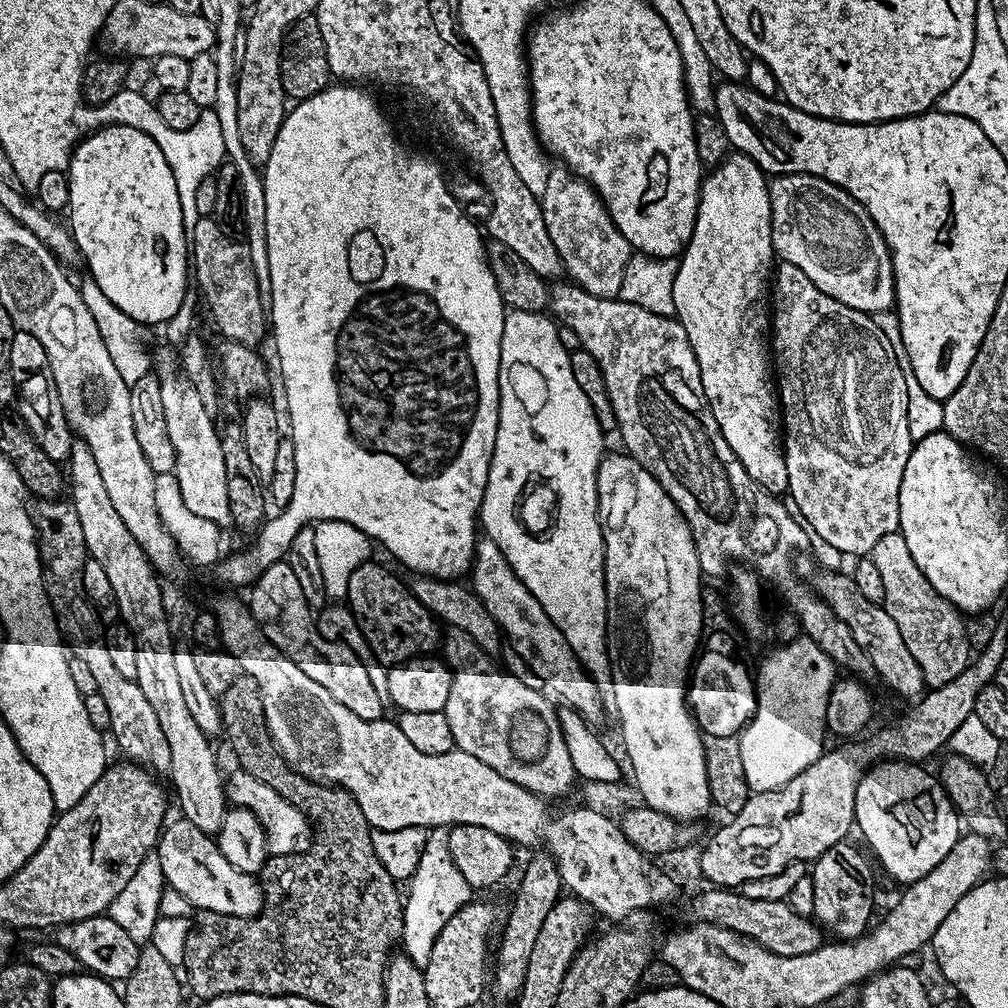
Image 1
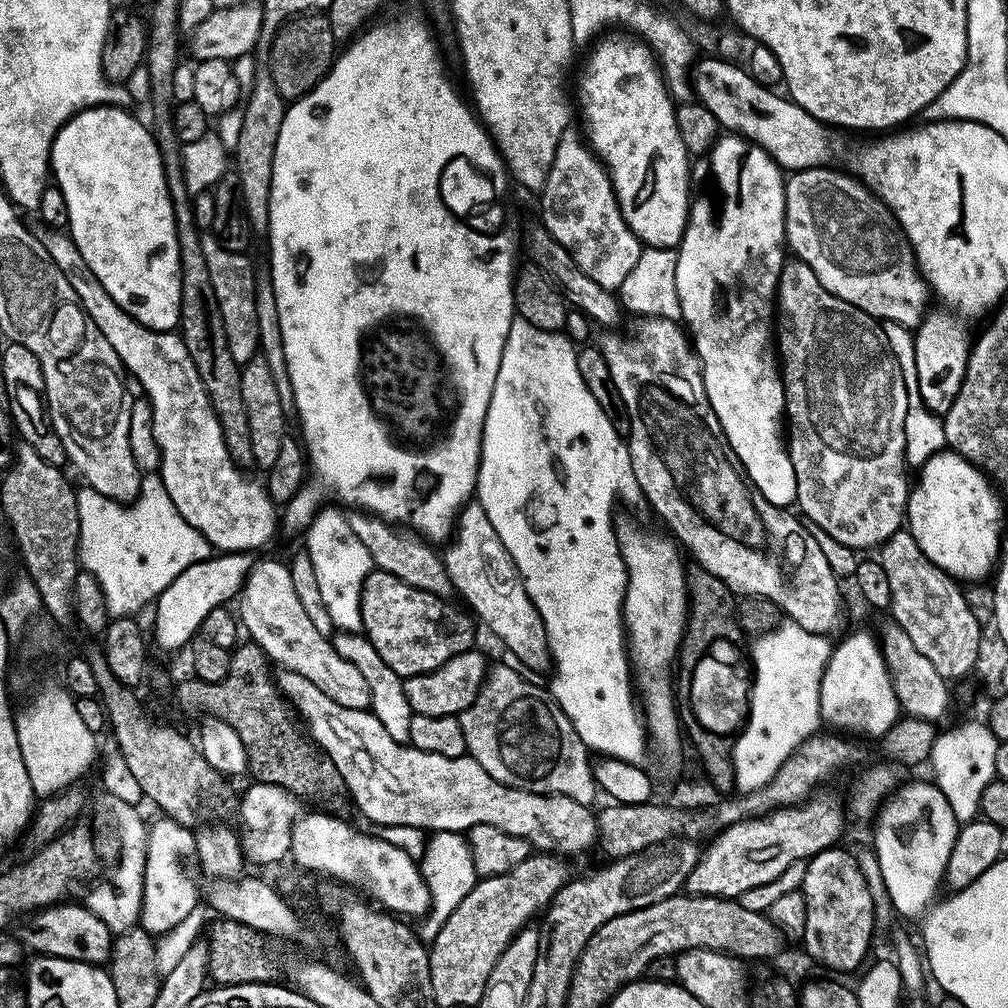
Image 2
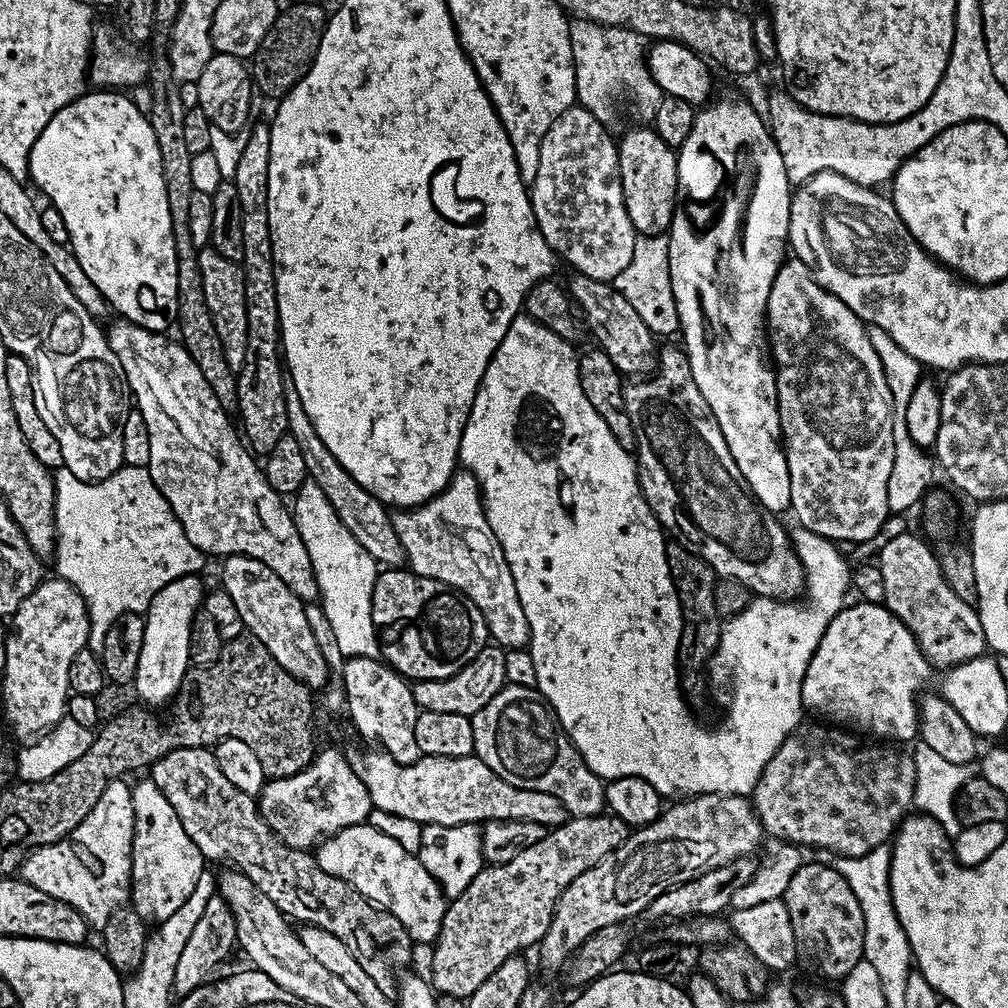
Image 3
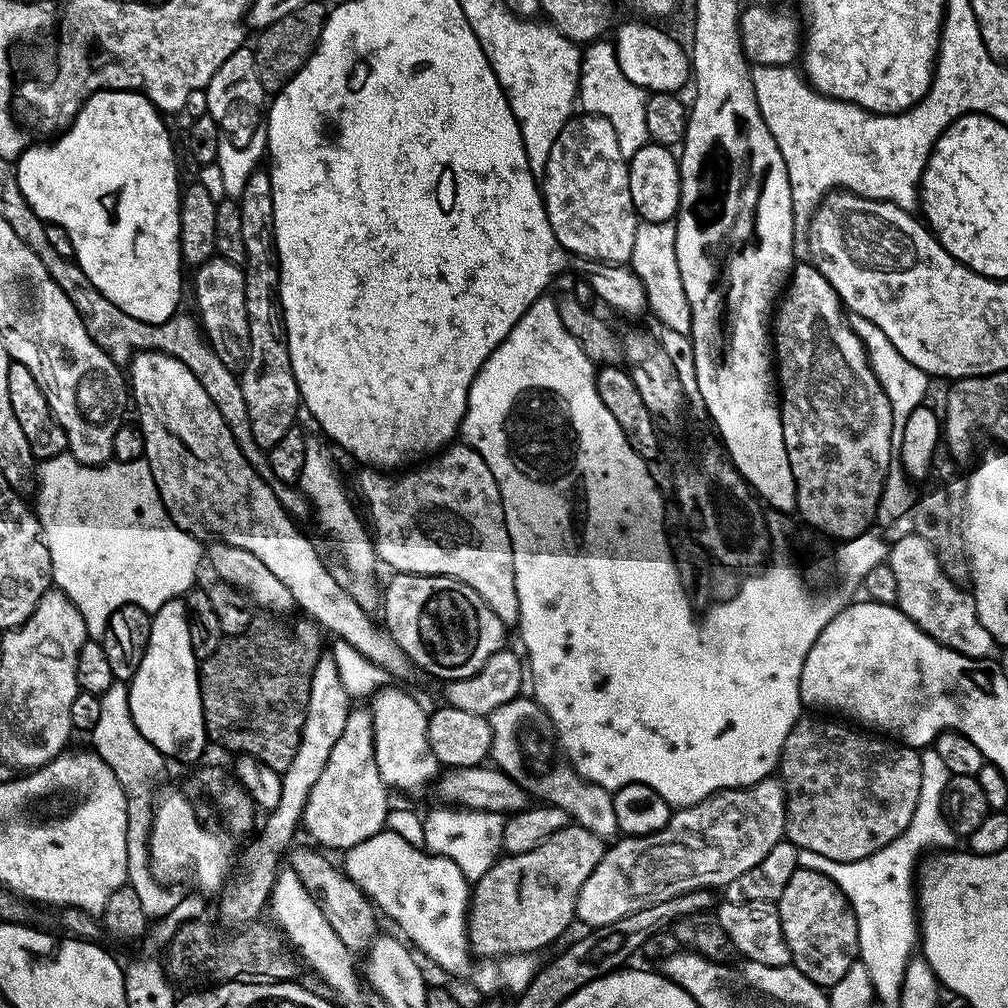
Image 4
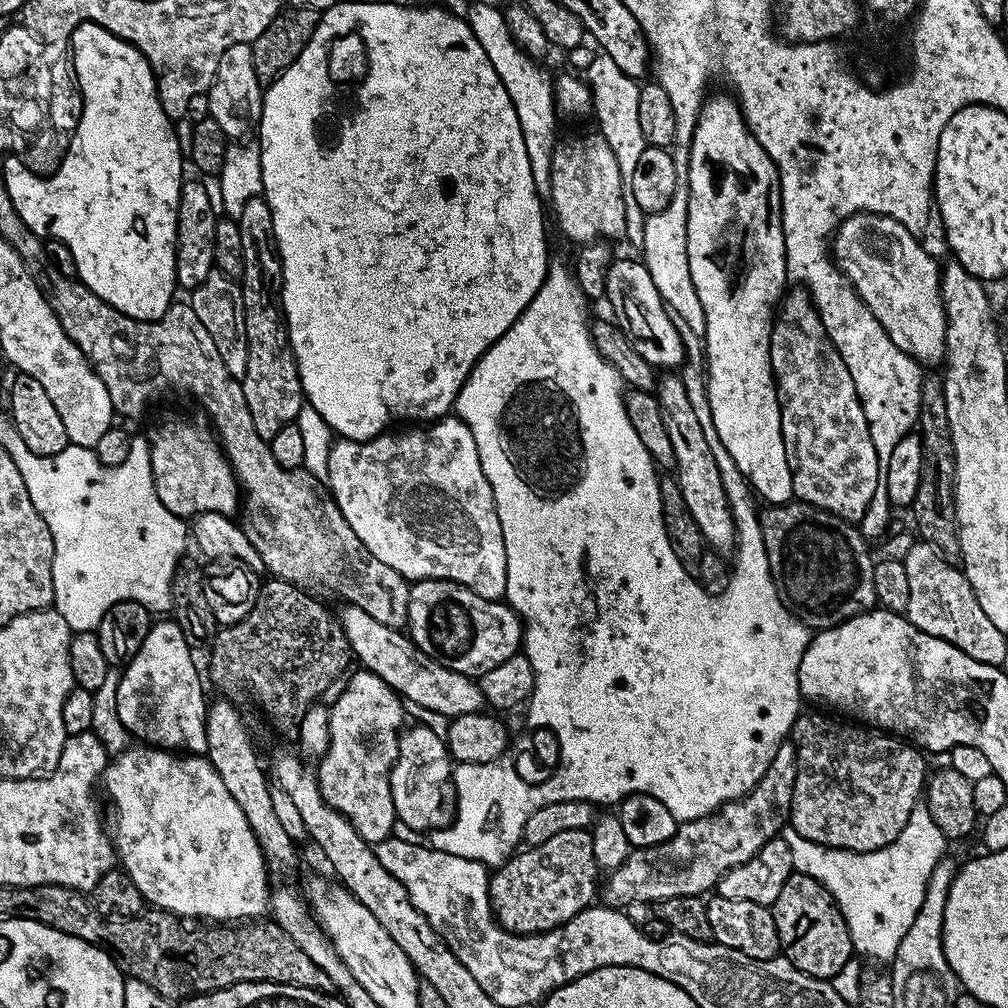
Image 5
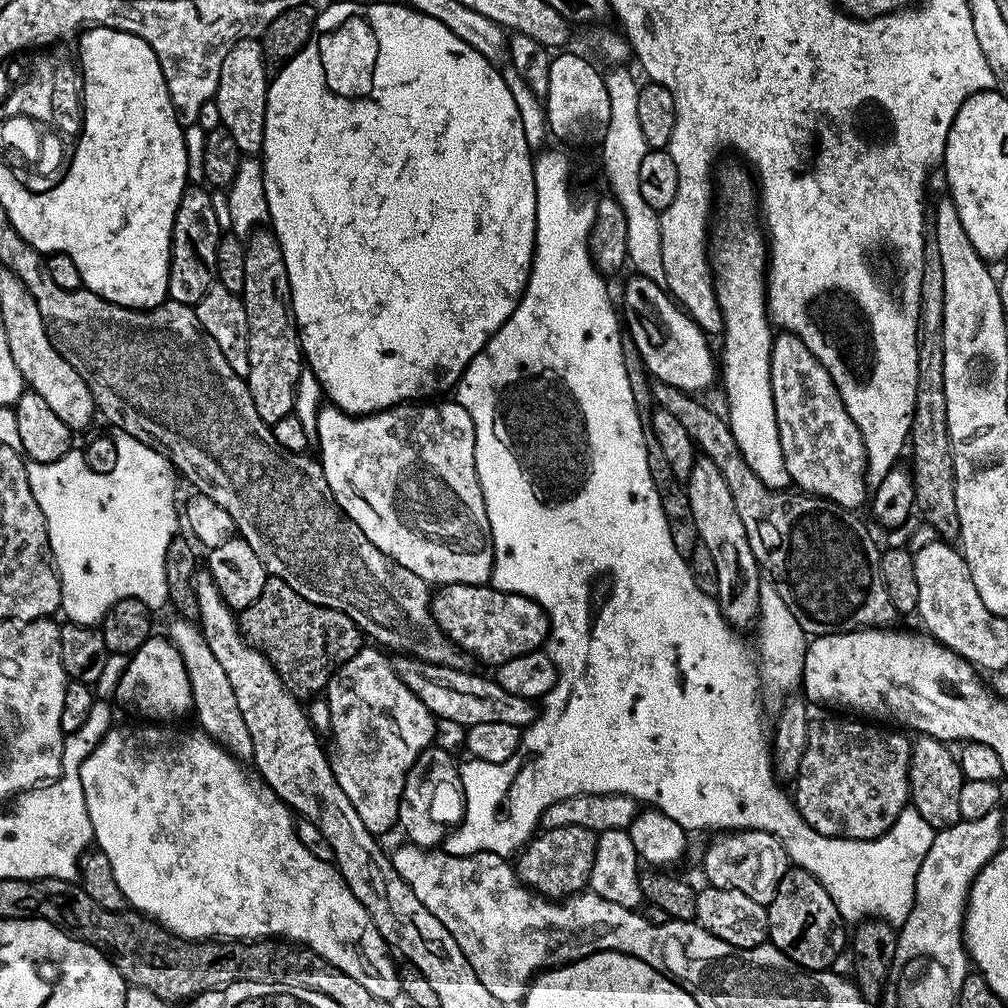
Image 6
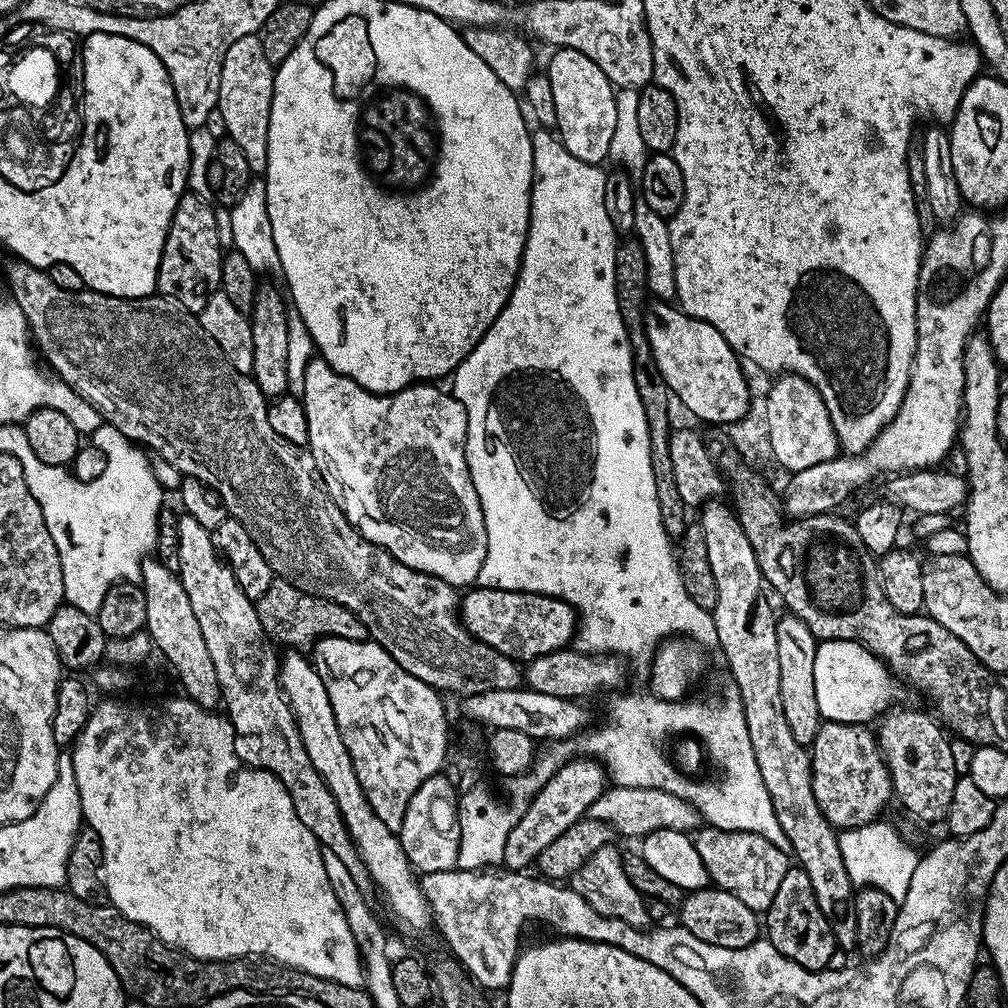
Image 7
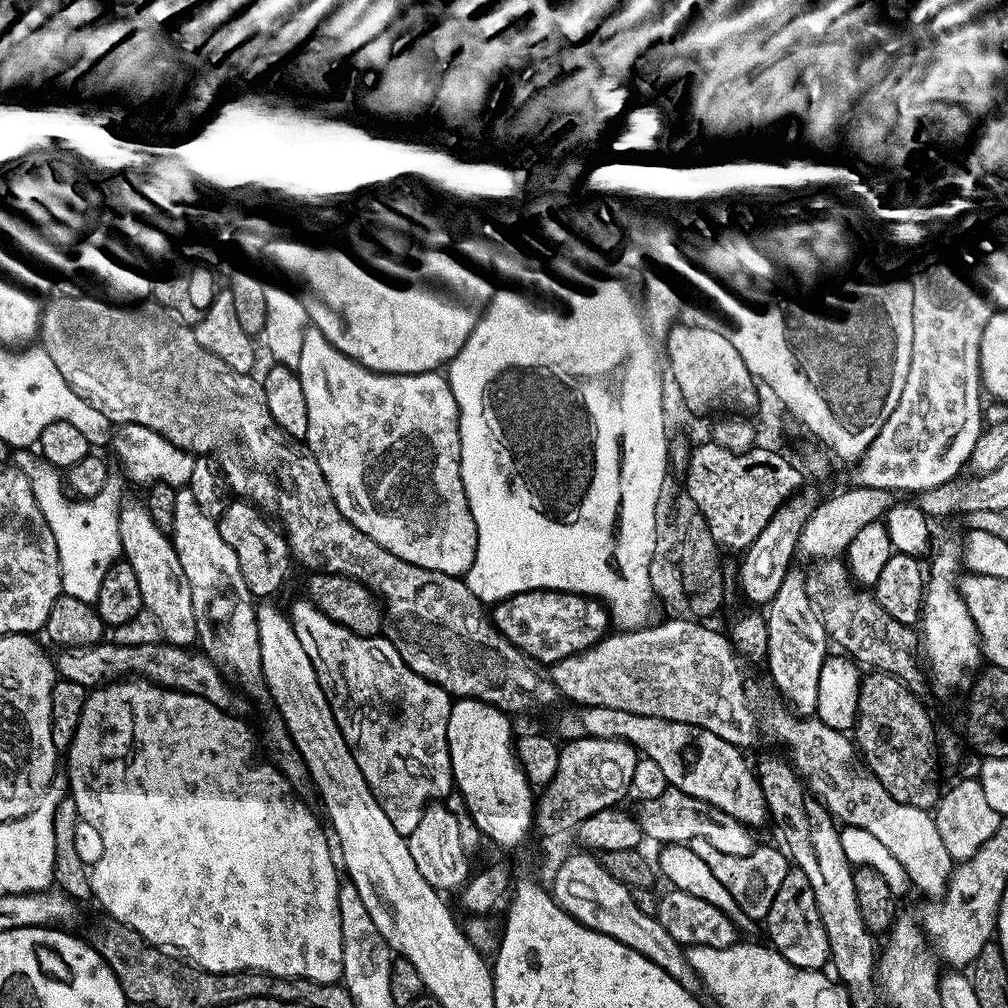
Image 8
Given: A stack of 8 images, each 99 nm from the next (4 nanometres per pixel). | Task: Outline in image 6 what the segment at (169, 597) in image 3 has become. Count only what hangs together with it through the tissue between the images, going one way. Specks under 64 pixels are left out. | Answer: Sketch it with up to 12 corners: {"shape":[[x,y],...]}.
{"shape":[[153,634],[116,684],[148,722],[192,712],[181,655]]}

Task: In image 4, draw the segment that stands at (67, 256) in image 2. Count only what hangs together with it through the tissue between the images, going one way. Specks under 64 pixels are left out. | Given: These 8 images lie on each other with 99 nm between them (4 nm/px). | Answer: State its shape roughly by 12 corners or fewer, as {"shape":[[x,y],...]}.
{"shape":[[138,352],[142,456],[183,532],[250,550],[325,633],[413,671],[178,358]]}

